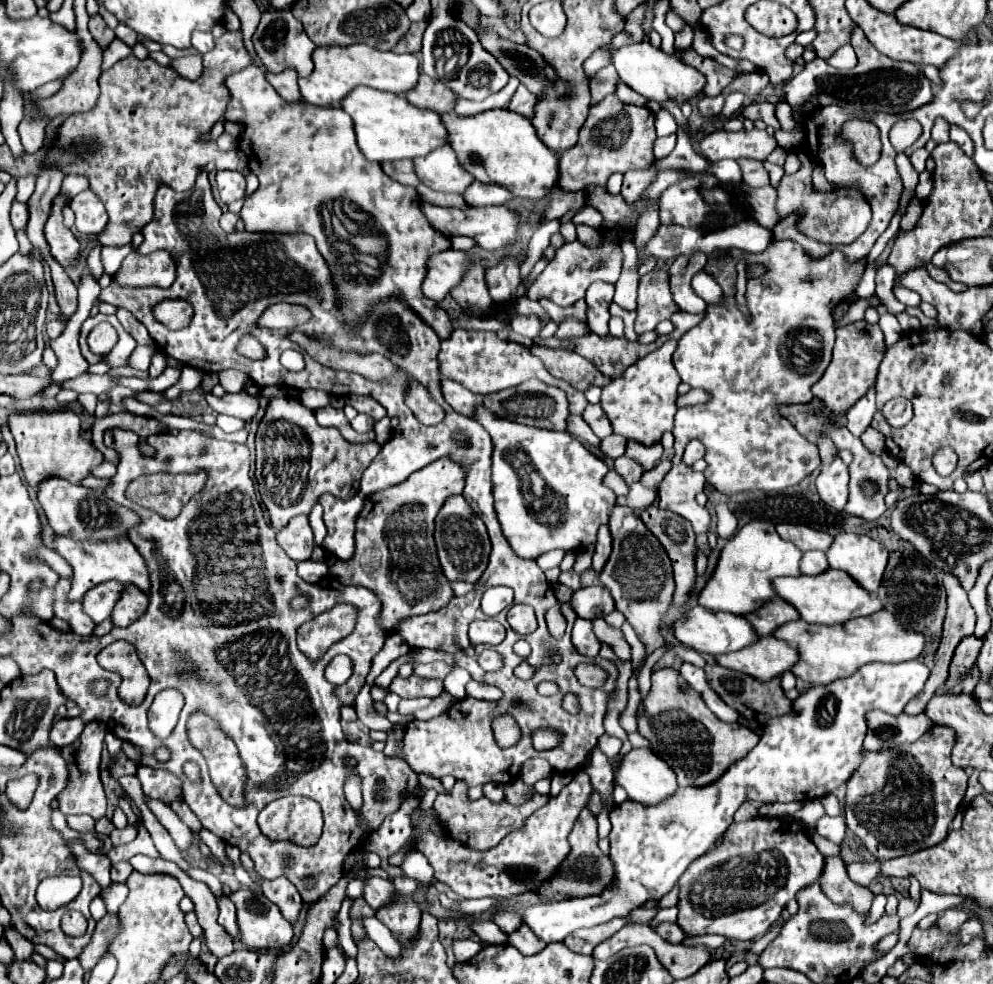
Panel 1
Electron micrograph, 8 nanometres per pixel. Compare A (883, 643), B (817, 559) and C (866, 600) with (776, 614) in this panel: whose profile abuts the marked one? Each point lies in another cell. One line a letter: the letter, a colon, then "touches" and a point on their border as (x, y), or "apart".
A: touches (785, 624)
B: apart
C: touches (792, 605)

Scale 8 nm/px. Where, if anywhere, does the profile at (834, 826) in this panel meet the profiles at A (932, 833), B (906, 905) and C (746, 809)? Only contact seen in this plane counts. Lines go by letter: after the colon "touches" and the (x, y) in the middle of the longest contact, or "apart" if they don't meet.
A: touches (846, 824)
B: apart
C: apart

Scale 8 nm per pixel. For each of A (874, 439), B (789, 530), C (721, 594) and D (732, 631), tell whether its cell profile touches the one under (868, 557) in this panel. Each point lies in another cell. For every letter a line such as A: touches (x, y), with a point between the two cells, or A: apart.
A: apart
B: touches (831, 544)
C: apart
D: apart

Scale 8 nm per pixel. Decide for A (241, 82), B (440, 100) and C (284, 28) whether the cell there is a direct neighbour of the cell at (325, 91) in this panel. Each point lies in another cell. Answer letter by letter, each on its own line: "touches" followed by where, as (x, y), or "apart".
A: touches (320, 105)
B: touches (415, 86)
C: touches (313, 65)

